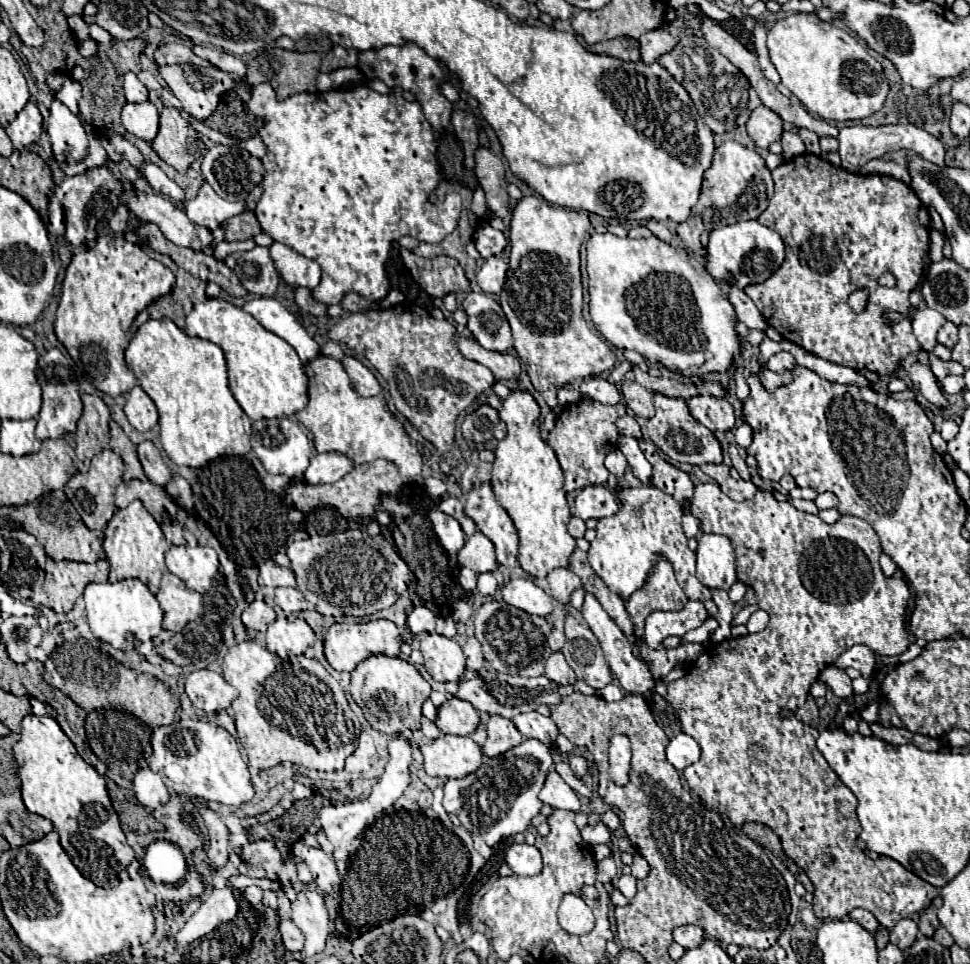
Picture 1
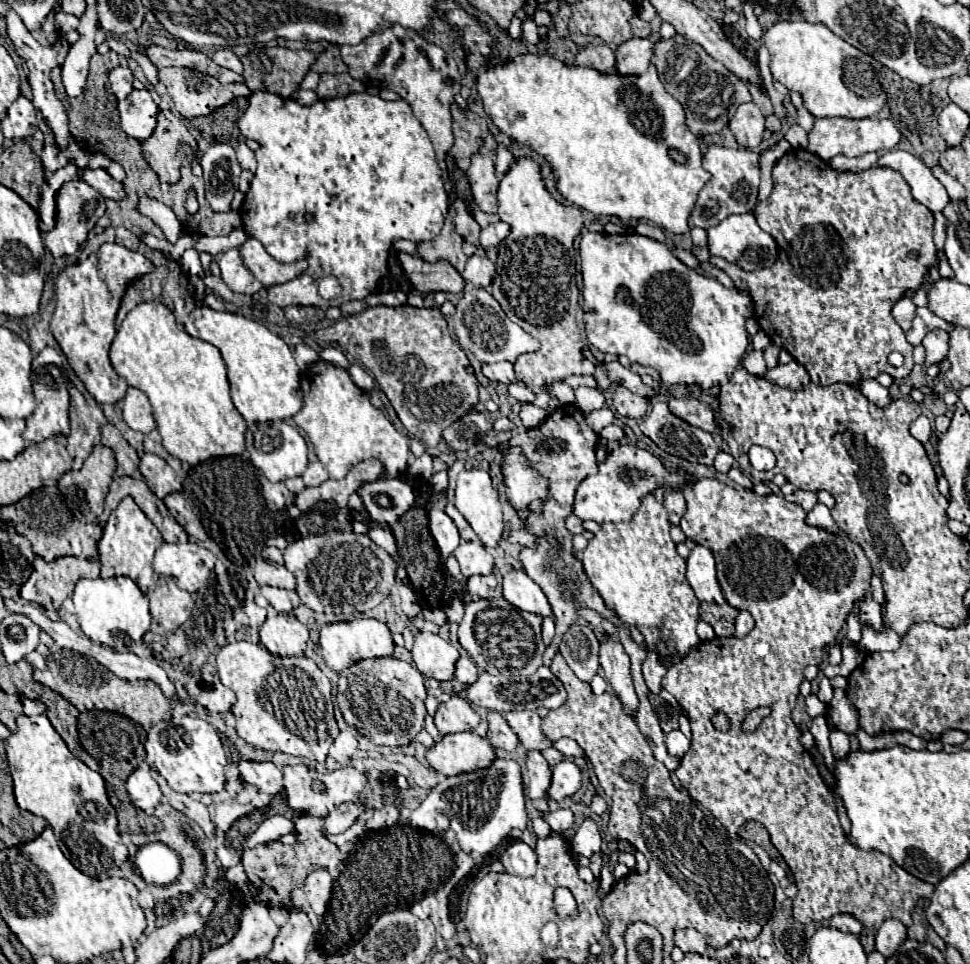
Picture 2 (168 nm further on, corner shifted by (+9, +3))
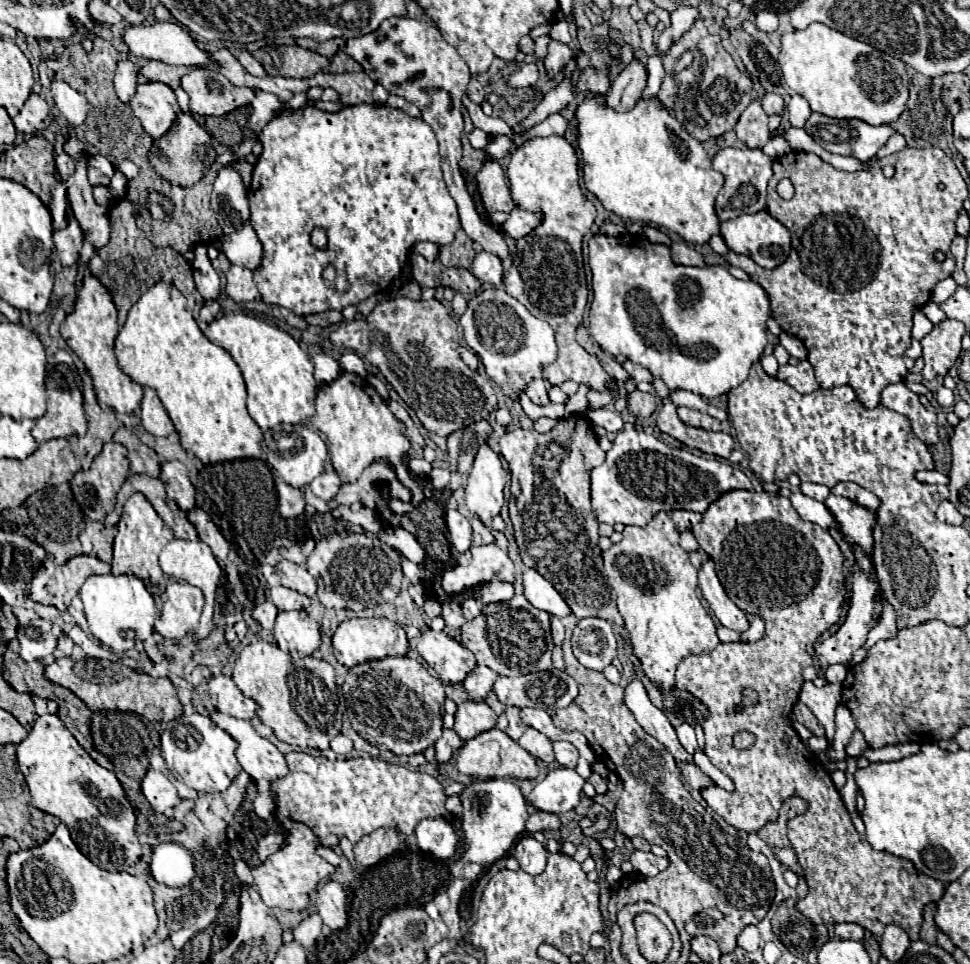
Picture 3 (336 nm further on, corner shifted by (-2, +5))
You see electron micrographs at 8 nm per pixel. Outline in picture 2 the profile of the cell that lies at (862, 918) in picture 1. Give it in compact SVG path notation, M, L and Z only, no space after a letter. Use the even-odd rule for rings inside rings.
M837 913L831 917L831 927L837 927L839 931L845 931L845 933L855 933L859 935L863 925L849 913Z

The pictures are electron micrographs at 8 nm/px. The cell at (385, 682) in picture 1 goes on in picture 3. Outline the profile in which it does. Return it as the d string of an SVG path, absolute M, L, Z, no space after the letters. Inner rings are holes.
M386 657L378 661L366 661L348 671L348 677L342 685L346 707L356 715L350 717L354 731L366 739L370 745L392 751L396 755L414 755L432 747L442 735L442 711L444 711L444 685L432 677L422 663L410 657Z

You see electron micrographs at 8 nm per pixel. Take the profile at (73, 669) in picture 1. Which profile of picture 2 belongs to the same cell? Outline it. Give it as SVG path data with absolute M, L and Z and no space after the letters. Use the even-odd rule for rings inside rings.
M59 649L57 653L51 653L47 657L47 667L43 671L35 669L35 681L47 685L55 693L71 701L79 711L107 709L113 713L121 713L143 727L171 719L171 701L153 681L125 681L115 673L111 673L93 657L69 649Z

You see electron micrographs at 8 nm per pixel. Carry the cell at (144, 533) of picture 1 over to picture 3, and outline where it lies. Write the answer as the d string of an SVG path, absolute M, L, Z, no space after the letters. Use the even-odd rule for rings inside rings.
M134 493L126 503L124 503L124 513L120 517L120 523L116 525L118 533L114 539L114 559L112 559L112 575L122 575L122 573L132 573L140 577L146 583L146 589L150 593L158 593L158 585L164 579L162 569L158 565L158 555L162 547L174 539L172 529L160 521L160 515L152 509L150 501L142 493Z

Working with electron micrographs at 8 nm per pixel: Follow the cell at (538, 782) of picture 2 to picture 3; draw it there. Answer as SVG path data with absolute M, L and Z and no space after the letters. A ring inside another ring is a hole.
M528 727L528 729L524 731L524 735L518 739L518 743L520 743L520 747L524 747L524 749L526 749L528 753L532 753L534 757L538 757L538 759L542 759L542 761L546 761L546 763L552 763L552 761L554 761L552 741L550 741L546 735L542 735L540 731Z

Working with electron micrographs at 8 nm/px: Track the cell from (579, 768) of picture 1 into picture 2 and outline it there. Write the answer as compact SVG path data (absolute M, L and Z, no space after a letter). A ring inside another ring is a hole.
M567 757L565 761L561 761L559 765L553 767L549 799L561 801L563 797L571 797L579 787L581 787L581 771L573 763L573 759Z

